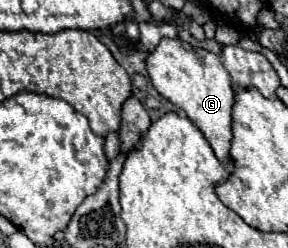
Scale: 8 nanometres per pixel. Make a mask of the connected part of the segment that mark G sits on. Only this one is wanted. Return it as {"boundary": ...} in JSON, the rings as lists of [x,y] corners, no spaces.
{"boundary":[[[162,38],[152,54],[148,54],[146,68],[154,88],[170,100],[174,106],[186,112],[186,116],[200,128],[200,132],[210,142],[216,158],[224,166],[232,166],[232,156],[228,154],[232,146],[232,102],[234,86],[230,74],[224,70],[220,56],[202,48],[190,48],[180,40]]]}

